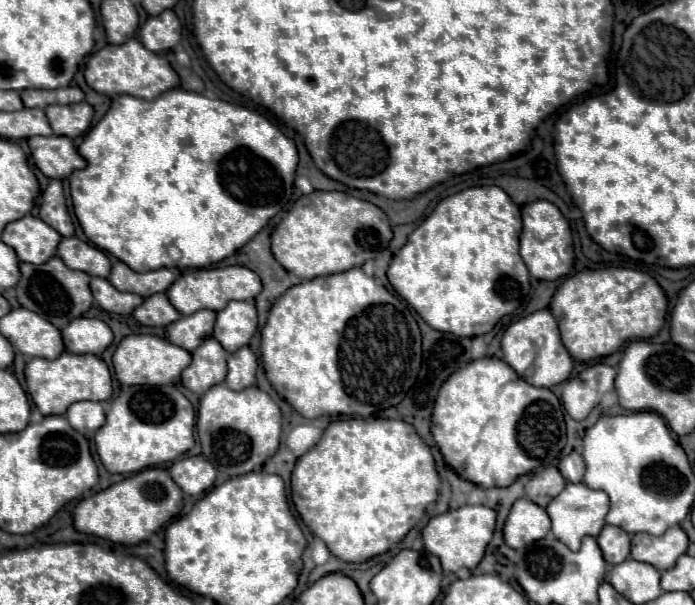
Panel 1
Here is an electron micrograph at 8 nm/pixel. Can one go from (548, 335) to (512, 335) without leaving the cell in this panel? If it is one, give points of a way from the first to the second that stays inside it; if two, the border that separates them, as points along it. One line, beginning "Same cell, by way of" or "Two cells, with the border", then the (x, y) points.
Same cell, by way of (548, 333)

